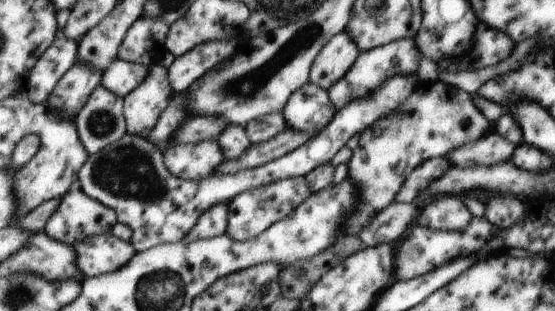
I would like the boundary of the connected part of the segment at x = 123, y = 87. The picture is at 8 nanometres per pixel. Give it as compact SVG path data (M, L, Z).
M116 59L102 73L102 86L124 98L145 81L148 73L148 68L141 64Z

